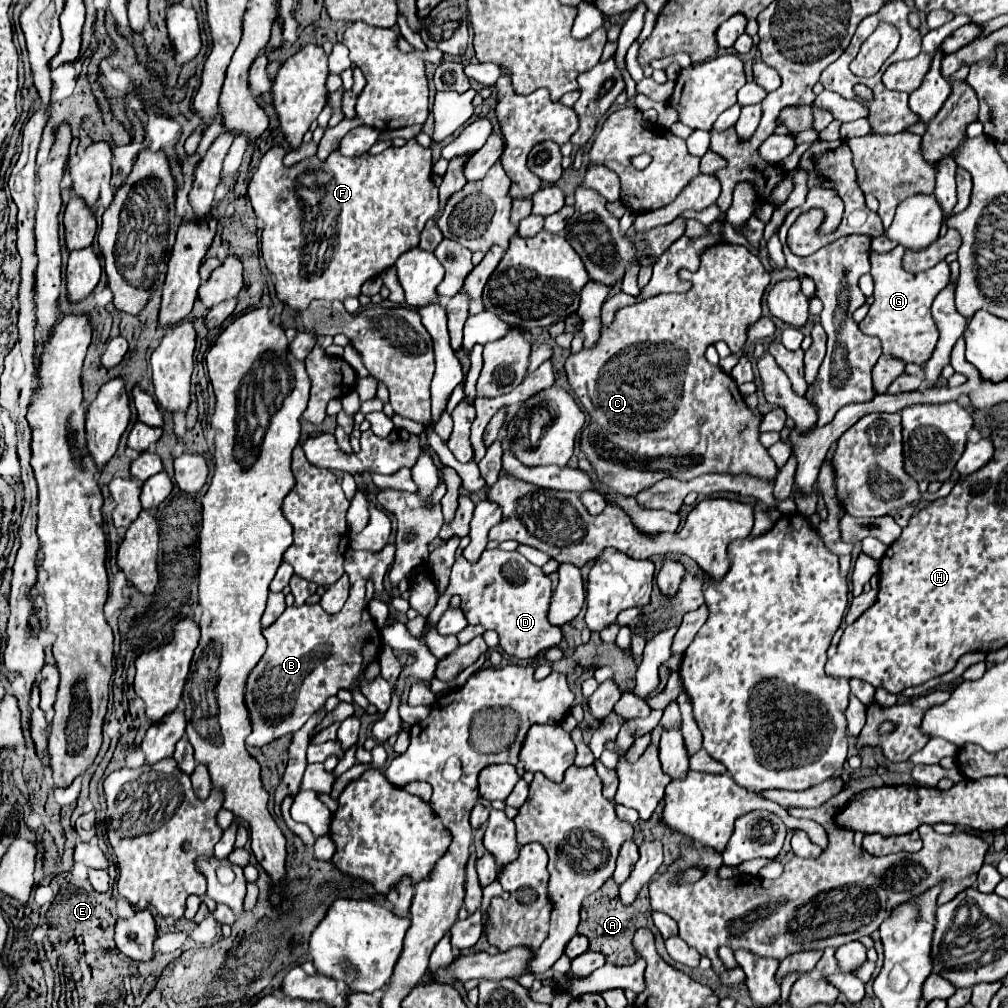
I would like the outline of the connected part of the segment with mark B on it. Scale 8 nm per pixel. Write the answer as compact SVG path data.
M357 580L351 586L351 594L343 606L341 612L337 614L327 614L319 604L303 604L303 606L289 606L285 612L269 626L263 630L263 636L267 638L269 646L255 670L251 672L247 680L247 694L245 702L251 714L251 724L253 730L247 736L247 746L265 746L285 734L297 732L307 718L319 710L329 696L335 696L339 688L349 688L355 678L361 678L361 692L367 696L367 700L377 706L379 714L385 714L389 704L391 704L391 688L389 684L379 676L373 682L363 680L363 670L371 660L377 658L381 650L381 636L377 626L373 624L369 612L367 612L367 602L365 602L365 580Z

